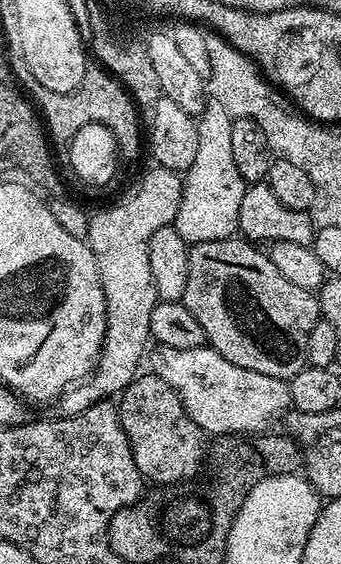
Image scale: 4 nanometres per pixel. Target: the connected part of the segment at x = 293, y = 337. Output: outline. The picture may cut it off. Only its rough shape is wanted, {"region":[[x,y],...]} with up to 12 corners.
{"region":[[242,237],[190,244],[181,302],[225,361],[288,381],[318,298]]}

